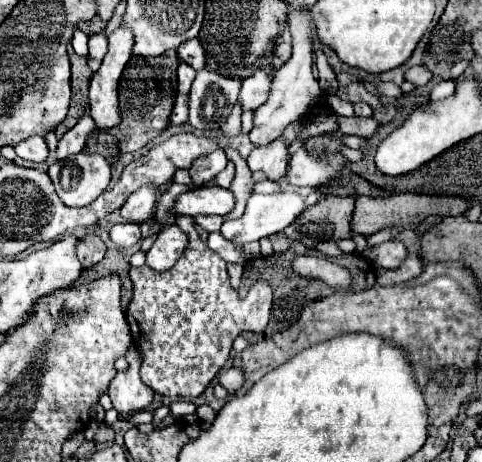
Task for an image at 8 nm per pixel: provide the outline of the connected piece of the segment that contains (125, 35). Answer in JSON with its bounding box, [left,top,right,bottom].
[89,28,133,130]

